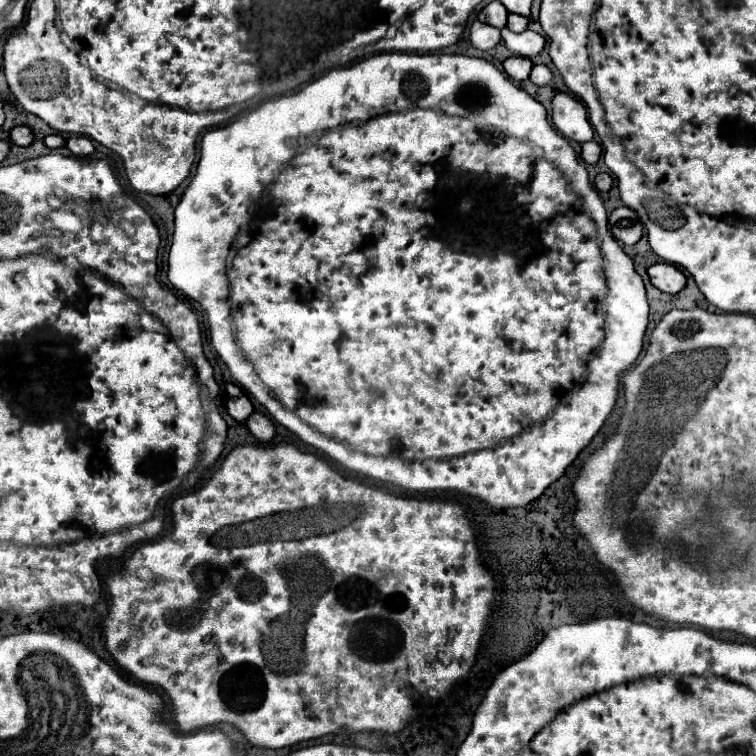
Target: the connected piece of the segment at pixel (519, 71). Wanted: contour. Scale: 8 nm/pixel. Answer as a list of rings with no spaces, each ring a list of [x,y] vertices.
[[[512,56],[508,60],[504,60],[504,70],[510,78],[522,82],[530,76],[530,70],[532,70],[532,62],[524,56]]]

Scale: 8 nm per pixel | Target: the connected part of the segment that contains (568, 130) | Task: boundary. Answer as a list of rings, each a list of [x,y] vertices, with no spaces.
[[[558,92],[552,100],[552,122],[568,140],[588,142],[594,136],[586,106],[570,94]]]

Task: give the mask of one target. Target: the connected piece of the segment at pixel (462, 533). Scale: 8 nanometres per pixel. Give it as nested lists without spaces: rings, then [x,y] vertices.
[[[278,444],[278,446],[236,446],[222,462],[220,470],[216,470],[210,480],[196,492],[188,494],[188,496],[180,496],[174,504],[172,504],[172,532],[154,540],[154,542],[146,542],[142,546],[138,546],[132,556],[124,562],[124,566],[116,566],[108,576],[106,576],[106,590],[110,592],[110,614],[106,618],[106,642],[108,642],[108,650],[112,652],[112,656],[116,658],[116,662],[120,664],[120,668],[124,668],[128,672],[128,676],[136,682],[148,684],[148,686],[158,686],[166,692],[166,696],[170,696],[172,706],[174,706],[174,722],[182,732],[192,732],[192,730],[200,730],[206,726],[214,726],[218,722],[230,722],[234,726],[238,726],[244,736],[248,738],[250,744],[254,746],[264,746],[264,748],[284,748],[284,746],[294,746],[298,742],[304,740],[312,740],[312,738],[320,738],[324,734],[338,734],[338,732],[398,732],[404,728],[404,724],[414,718],[416,714],[420,714],[414,696],[424,694],[428,696],[432,702],[436,702],[438,698],[444,698],[446,694],[450,694],[450,690],[466,678],[466,674],[470,672],[472,664],[474,664],[474,656],[478,652],[480,640],[486,632],[486,622],[490,616],[490,604],[494,600],[494,578],[492,574],[482,566],[480,558],[478,558],[478,546],[476,546],[476,536],[474,536],[474,528],[466,516],[466,510],[452,500],[416,500],[416,498],[402,498],[402,496],[394,496],[394,494],[386,494],[380,488],[372,488],[366,486],[362,482],[356,482],[352,478],[344,478],[342,474],[338,474],[334,468],[330,468],[322,458],[314,456],[314,454],[306,454],[300,452],[298,448],[294,448],[292,444]]]

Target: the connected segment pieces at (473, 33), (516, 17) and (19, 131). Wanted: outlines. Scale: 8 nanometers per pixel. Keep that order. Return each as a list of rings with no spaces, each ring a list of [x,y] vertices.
[[[474,20],[470,26],[470,44],[478,50],[490,50],[500,42],[500,30],[480,20]]]
[[[508,14],[508,24],[506,28],[510,28],[512,32],[524,32],[528,26],[528,18],[520,16],[520,14]]]
[[[16,126],[10,132],[10,142],[16,146],[30,146],[32,140],[34,140],[34,134],[28,126]]]

